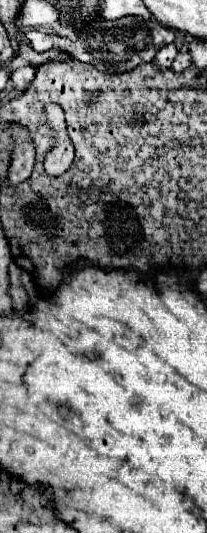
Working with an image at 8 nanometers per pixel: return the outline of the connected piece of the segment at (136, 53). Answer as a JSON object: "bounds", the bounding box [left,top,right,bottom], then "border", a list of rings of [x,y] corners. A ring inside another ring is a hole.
{"bounds":[59,17,175,73],"border":[[[123,17],[117,21],[99,19],[99,21],[91,23],[87,29],[79,31],[79,39],[75,43],[71,43],[67,39],[59,39],[59,47],[83,63],[93,63],[101,71],[123,73],[123,71],[135,69],[139,65],[151,63],[157,49],[161,49],[161,45],[173,43],[173,39],[175,39],[173,31],[167,29],[165,25],[157,23],[155,19],[145,21],[141,17]]]}

